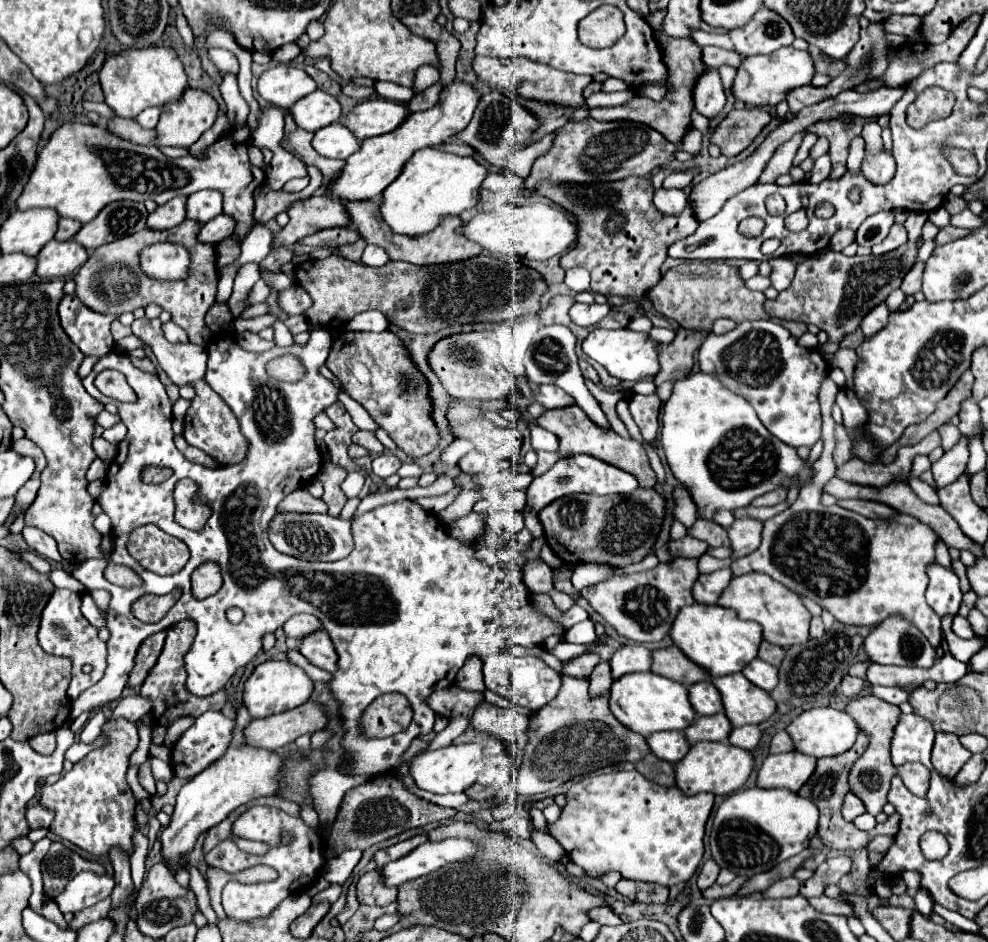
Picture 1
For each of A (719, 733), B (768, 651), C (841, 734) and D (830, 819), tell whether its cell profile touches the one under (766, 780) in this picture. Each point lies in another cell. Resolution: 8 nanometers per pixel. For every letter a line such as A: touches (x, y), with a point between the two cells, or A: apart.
A: apart
B: apart
C: touches (806, 753)
D: touches (810, 777)

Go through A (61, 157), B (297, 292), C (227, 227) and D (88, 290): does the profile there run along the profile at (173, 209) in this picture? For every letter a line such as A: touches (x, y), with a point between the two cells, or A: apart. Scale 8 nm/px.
A: touches (173, 197)
B: apart
C: apart
D: touches (167, 228)

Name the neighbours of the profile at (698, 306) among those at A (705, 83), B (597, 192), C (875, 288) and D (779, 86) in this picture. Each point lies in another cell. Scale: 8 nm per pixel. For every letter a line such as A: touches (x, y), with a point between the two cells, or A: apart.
A: apart
B: touches (652, 285)
C: touches (765, 310)
D: apart

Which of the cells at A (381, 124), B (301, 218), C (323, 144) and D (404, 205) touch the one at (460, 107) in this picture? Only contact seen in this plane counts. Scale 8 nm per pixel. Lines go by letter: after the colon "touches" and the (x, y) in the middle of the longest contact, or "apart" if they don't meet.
A: touches (389, 132)
B: touches (330, 197)
C: touches (354, 151)
D: touches (403, 168)

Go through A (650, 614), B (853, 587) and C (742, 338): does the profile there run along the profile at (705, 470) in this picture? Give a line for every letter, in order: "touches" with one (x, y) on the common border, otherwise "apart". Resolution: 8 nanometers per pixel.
A: apart
B: touches (809, 478)
C: touches (751, 405)

